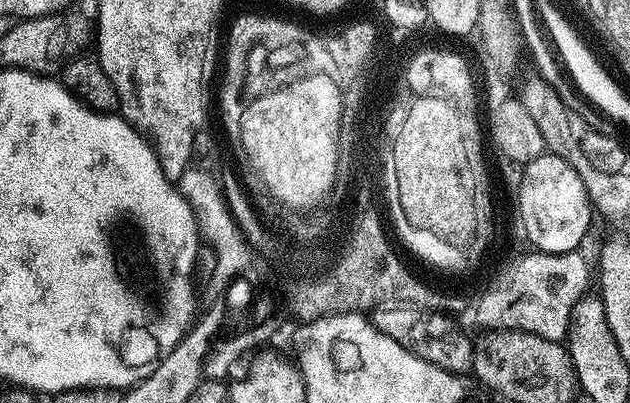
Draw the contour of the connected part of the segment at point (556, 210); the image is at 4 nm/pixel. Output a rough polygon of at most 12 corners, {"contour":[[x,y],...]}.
{"contour":[[568,160],[525,163],[517,217],[543,254],[578,250],[592,207]]}

